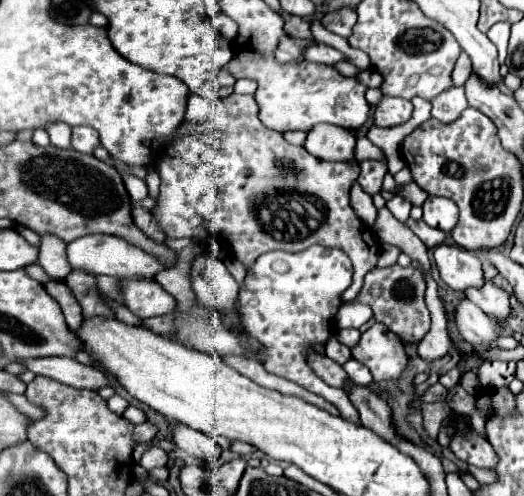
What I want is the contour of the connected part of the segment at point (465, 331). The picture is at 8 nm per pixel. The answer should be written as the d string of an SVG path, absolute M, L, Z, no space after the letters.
M470 300L460 302L456 308L456 320L460 334L474 346L490 346L490 342L498 338L498 328L494 322Z

